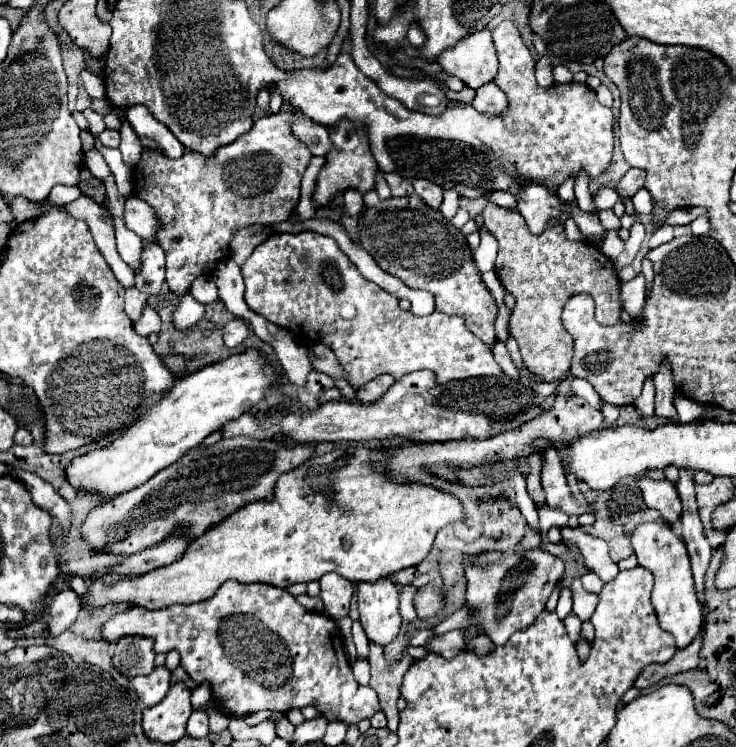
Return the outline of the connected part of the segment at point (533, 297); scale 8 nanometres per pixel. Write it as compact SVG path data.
M489 202L485 206L483 218L485 218L485 228L499 240L499 254L495 260L495 272L497 272L499 280L503 282L505 290L511 292L517 300L513 316L511 316L511 334L515 336L515 340L519 344L521 358L523 358L525 366L531 372L535 372L537 376L541 376L545 382L557 382L569 370L571 356L573 356L573 340L561 324L563 306L575 294L589 294L595 302L595 320L599 324L613 326L613 324L621 322L619 312L623 310L623 300L621 300L621 282L617 276L617 268L595 244L583 242L583 240L571 242L565 236L561 222L549 224L541 234L533 234L527 228L527 222L519 214L519 210L501 208L493 202Z

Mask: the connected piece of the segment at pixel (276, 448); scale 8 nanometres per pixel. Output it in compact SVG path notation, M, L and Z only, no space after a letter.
M233 438L209 448L193 448L165 470L159 470L149 482L93 508L81 532L95 550L113 554L141 552L161 542L179 522L191 524L199 536L253 500L273 500L275 476L299 468L311 456L315 456L315 446L311 444L287 446L255 438Z

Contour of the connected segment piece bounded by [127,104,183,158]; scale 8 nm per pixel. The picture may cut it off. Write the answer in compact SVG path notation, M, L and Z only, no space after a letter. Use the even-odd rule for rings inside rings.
M131 106L127 108L127 120L131 124L131 128L135 130L135 134L139 136L143 148L153 148L153 150L161 150L167 158L177 158L183 154L183 146L181 142L177 142L177 138L171 134L171 130L157 122L147 106Z

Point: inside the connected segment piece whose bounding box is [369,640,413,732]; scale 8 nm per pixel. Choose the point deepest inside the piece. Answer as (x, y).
(386, 677)

